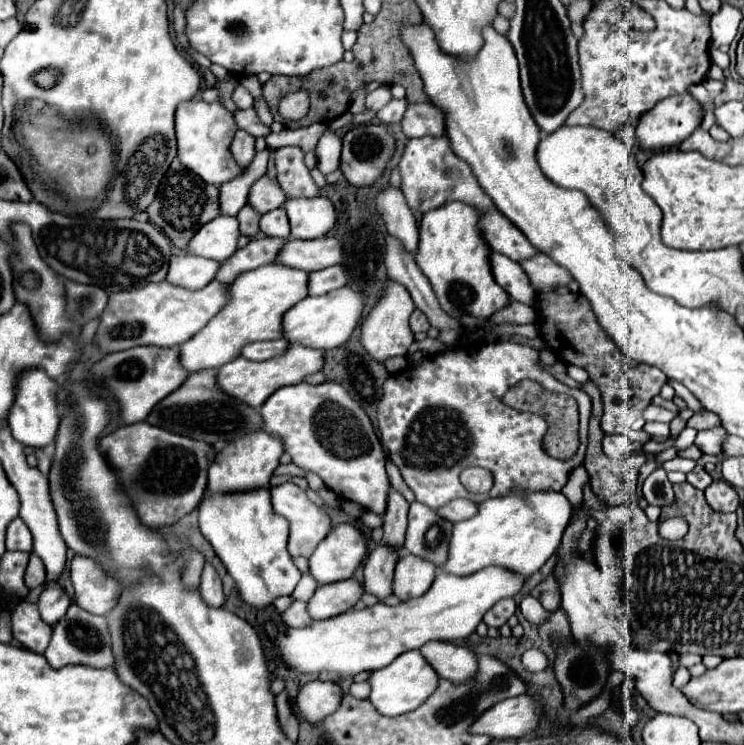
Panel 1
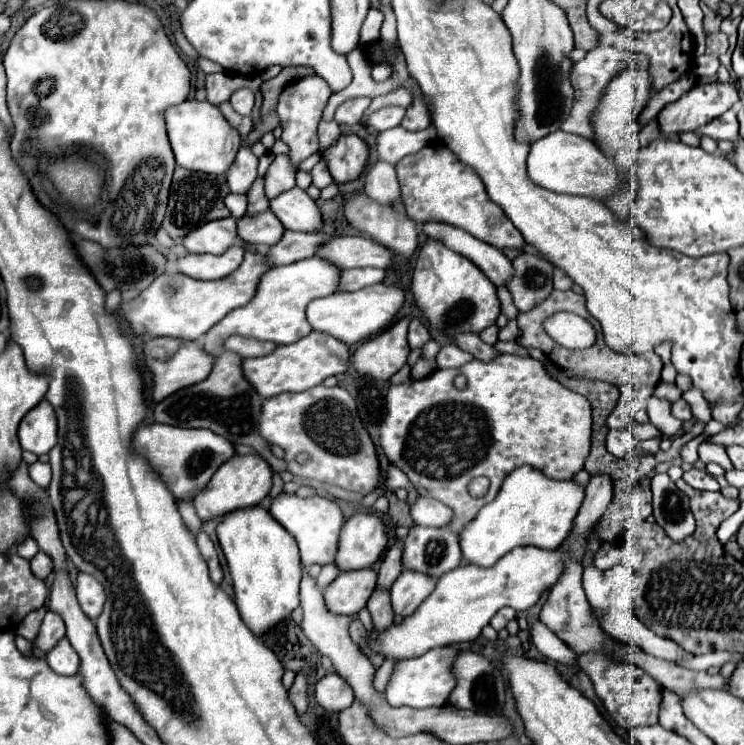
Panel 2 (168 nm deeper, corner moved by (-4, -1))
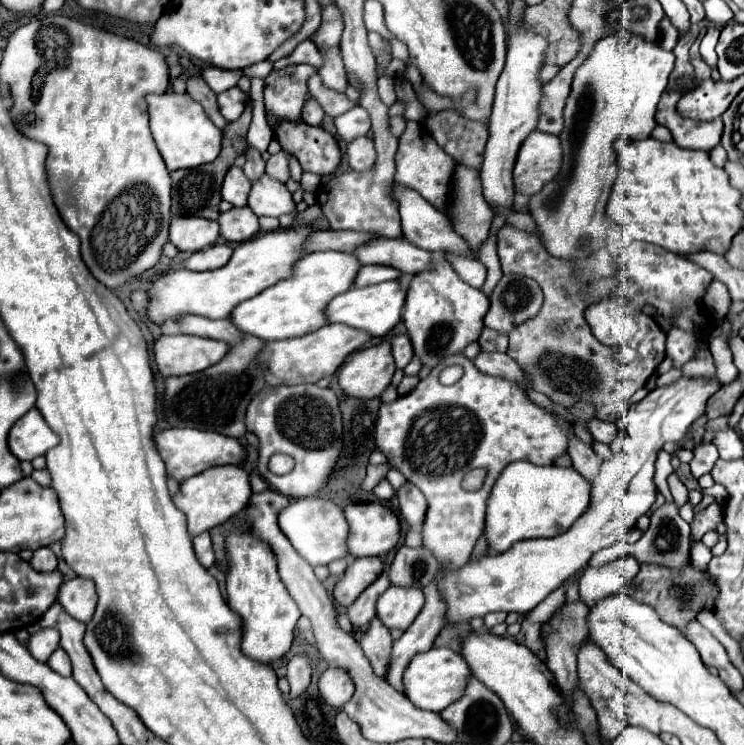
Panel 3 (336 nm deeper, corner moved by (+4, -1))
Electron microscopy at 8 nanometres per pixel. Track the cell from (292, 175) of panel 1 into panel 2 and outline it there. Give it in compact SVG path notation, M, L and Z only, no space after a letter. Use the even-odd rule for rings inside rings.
M309 75L303 79L297 79L289 85L285 85L285 91L281 91L281 99L277 103L277 117L281 123L281 141L289 145L291 149L291 163L297 169L297 165L309 157L311 153L319 151L319 141L317 141L317 125L321 121L323 109L331 97L331 87L321 79L319 75Z

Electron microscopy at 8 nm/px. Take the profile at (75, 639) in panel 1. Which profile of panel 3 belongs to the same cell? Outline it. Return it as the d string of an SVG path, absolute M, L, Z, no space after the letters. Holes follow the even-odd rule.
M57 647L57 649L53 651L53 655L49 657L47 665L49 665L55 673L59 673L59 675L63 675L63 677L69 677L69 675L71 675L71 661L69 661L69 657L65 655L65 651L63 651L61 647Z

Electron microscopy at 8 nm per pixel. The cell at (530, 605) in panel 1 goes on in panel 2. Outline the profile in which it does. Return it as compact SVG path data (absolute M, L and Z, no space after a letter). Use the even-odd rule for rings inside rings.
M537 621L531 627L531 639L533 639L533 645L539 649L539 653L545 655L547 659L553 659L569 667L575 665L577 655L557 635L553 635L553 631L549 631L541 621Z

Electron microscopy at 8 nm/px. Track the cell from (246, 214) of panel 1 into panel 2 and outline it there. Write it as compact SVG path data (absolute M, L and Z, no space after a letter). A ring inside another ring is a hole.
M257 177L257 179L255 179L255 183L251 185L251 189L249 189L249 193L247 193L247 201L249 201L249 207L247 207L247 213L249 213L249 215L257 215L257 213L267 211L269 199L265 197L263 177Z

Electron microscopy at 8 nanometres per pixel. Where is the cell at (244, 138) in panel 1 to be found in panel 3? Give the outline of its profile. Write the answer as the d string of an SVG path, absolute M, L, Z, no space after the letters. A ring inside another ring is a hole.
M231 167L225 175L221 195L223 195L225 201L233 203L235 207L241 207L241 205L247 205L249 189L251 189L251 183L245 179L243 169L241 167Z

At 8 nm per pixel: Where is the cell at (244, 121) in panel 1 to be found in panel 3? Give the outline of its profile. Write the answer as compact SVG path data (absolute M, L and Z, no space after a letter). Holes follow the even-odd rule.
M191 77L187 79L187 93L203 105L205 113L209 115L209 119L219 127L219 129L225 129L227 127L227 119L219 113L219 105L217 105L217 95L209 89L209 85L201 79L201 77Z

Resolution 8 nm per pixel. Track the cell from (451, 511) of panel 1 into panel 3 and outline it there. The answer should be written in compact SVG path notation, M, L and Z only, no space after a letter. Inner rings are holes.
M405 483L399 489L397 499L399 499L399 509L401 509L401 515L405 517L405 521L415 529L421 527L425 521L425 515L427 515L425 495L417 487L413 487L413 483Z

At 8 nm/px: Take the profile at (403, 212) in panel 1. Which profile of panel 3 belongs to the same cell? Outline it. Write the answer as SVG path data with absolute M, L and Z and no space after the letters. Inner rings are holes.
M357 137L347 145L347 159L353 171L369 171L375 163L375 147L367 137Z

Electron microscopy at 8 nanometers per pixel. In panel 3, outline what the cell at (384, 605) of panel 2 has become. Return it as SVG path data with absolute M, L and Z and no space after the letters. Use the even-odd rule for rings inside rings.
M373 617L373 619L369 621L369 629L361 635L359 643L361 643L361 649L363 649L365 657L371 661L373 671L375 671L379 677L385 677L393 639L391 639L389 629L381 623L379 617Z

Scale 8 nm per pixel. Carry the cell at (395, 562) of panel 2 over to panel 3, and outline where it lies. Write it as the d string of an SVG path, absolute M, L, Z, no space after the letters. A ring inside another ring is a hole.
M383 571L359 597L357 601L347 609L347 615L353 623L353 627L361 627L361 625L367 625L371 621L371 617L375 615L375 603L377 603L377 597L389 587L389 577L387 577L387 571Z

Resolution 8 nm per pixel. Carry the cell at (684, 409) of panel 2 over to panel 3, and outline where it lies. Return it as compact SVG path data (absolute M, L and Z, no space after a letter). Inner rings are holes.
M681 377L677 383L657 387L645 399L631 405L629 425L611 443L613 457L603 461L601 473L593 481L591 503L573 527L551 539L529 539L515 543L501 555L487 555L479 561L469 561L461 569L447 571L437 581L441 597L447 601L445 619L449 625L469 623L473 617L485 617L491 611L529 613L567 577L583 569L591 555L613 545L627 533L637 517L645 515L655 503L655 459L665 441L681 441L689 425L703 415L707 399L721 387L717 379L697 381Z

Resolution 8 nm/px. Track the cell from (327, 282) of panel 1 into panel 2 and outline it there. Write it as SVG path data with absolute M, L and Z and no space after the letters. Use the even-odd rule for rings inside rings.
M373 267L349 269L349 271L341 273L339 291L359 291L363 287L381 283L383 279L385 279L385 269L373 269Z

